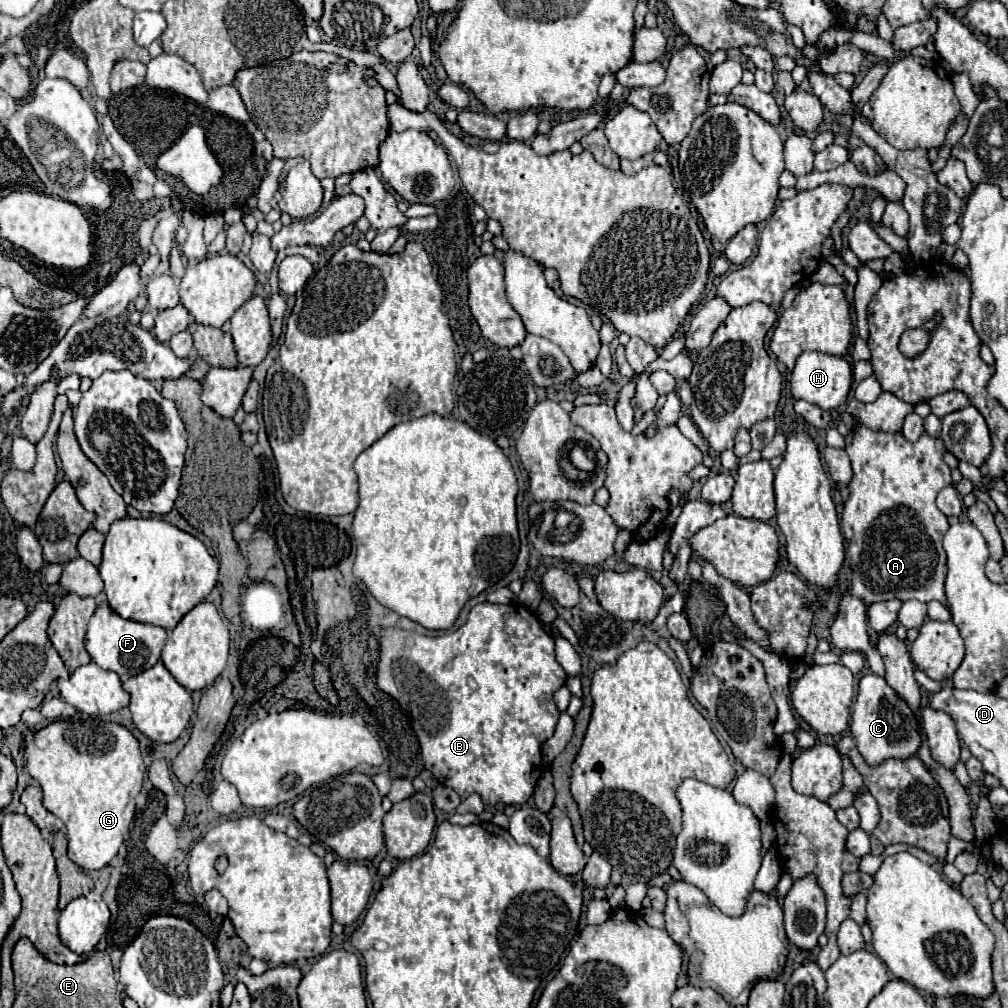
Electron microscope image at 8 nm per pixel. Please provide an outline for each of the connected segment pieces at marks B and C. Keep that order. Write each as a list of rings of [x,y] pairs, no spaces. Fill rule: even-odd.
[[[482,602],[482,604],[476,604],[470,610],[466,624],[460,626],[456,632],[432,638],[432,636],[420,636],[420,634],[414,634],[414,632],[408,632],[408,630],[400,630],[400,628],[382,628],[378,640],[380,640],[380,658],[378,658],[376,686],[382,692],[386,692],[392,698],[396,698],[398,704],[402,706],[402,710],[412,718],[412,728],[414,728],[414,732],[418,736],[420,752],[422,752],[422,760],[424,760],[426,770],[430,770],[438,778],[440,784],[456,790],[462,800],[468,798],[470,794],[478,792],[482,796],[484,804],[502,802],[502,804],[520,806],[520,804],[528,802],[528,798],[532,796],[532,792],[536,788],[536,782],[538,782],[538,778],[542,774],[542,768],[540,768],[540,762],[542,762],[540,748],[552,736],[552,732],[556,728],[556,722],[560,718],[560,712],[558,712],[558,708],[556,708],[556,704],[552,700],[552,694],[560,686],[564,686],[564,682],[568,678],[566,672],[562,670],[562,666],[556,662],[554,640],[552,640],[552,636],[548,636],[542,630],[542,624],[538,622],[538,618],[528,608],[524,608],[518,602],[512,602],[512,604]]]
[[[866,674],[862,676],[858,684],[858,696],[852,712],[852,736],[858,742],[858,750],[864,756],[864,760],[874,766],[880,764],[886,758],[908,758],[916,754],[916,748],[920,746],[920,728],[916,716],[912,716],[912,710],[892,688],[886,684],[882,676]]]

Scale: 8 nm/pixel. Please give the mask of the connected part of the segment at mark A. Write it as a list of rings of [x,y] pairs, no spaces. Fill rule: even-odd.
[[[856,425],[853,428],[852,444],[846,446],[846,452],[850,456],[850,462],[852,462],[852,480],[848,484],[850,488],[850,496],[844,504],[844,512],[842,512],[842,534],[846,538],[846,544],[848,544],[848,556],[850,556],[850,566],[852,566],[852,592],[854,596],[862,598],[866,604],[874,604],[874,602],[880,602],[880,600],[892,600],[892,598],[898,598],[898,600],[910,600],[910,598],[916,598],[920,602],[932,602],[932,600],[938,600],[942,606],[948,606],[948,600],[946,600],[946,594],[944,594],[944,578],[946,578],[946,554],[942,550],[942,536],[944,532],[950,528],[946,516],[938,510],[936,506],[936,494],[946,488],[948,484],[952,484],[952,478],[950,478],[950,468],[946,466],[944,462],[944,444],[940,444],[940,438],[932,438],[928,436],[926,432],[916,440],[916,442],[908,442],[904,440],[904,436],[900,432],[889,433],[881,431],[873,431],[864,425]]]

